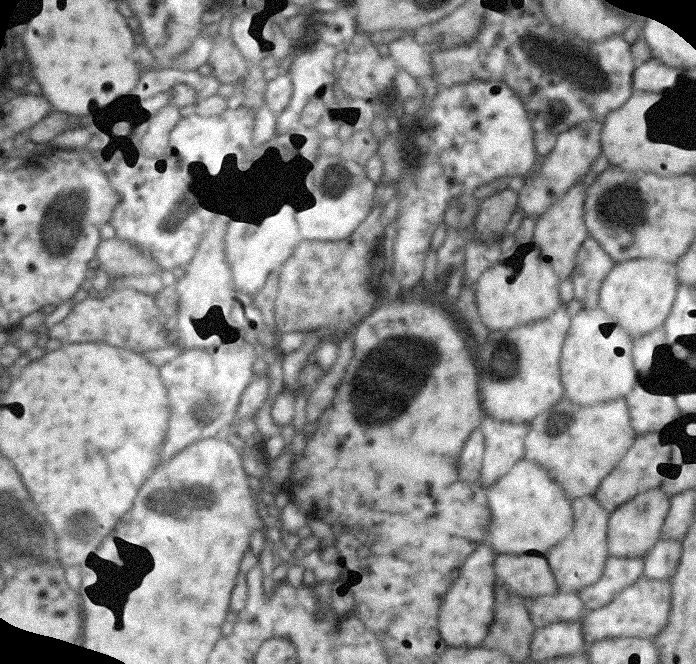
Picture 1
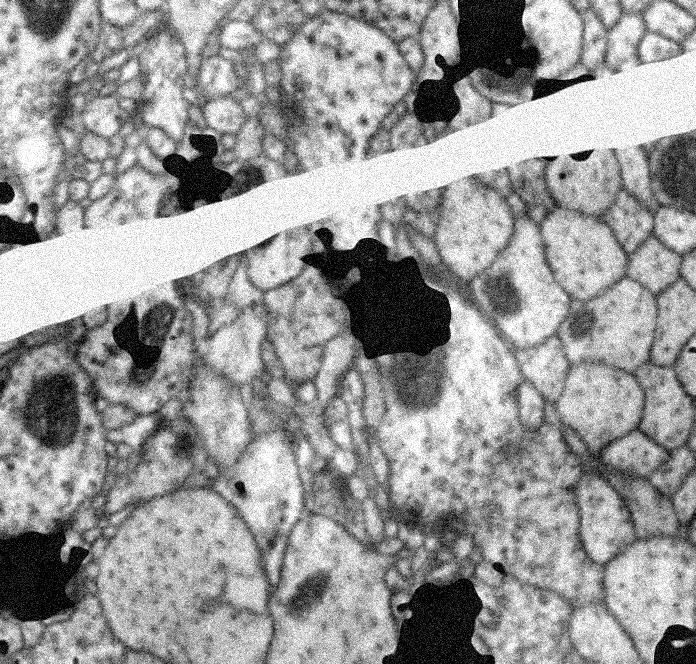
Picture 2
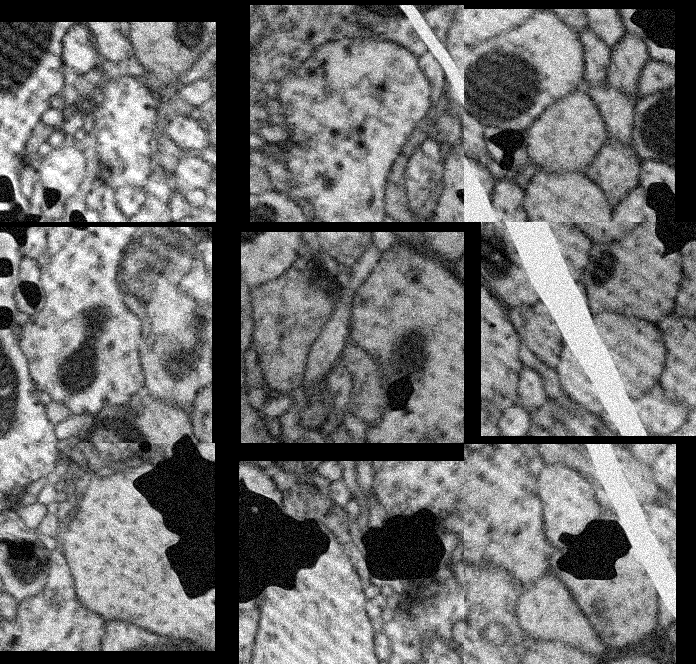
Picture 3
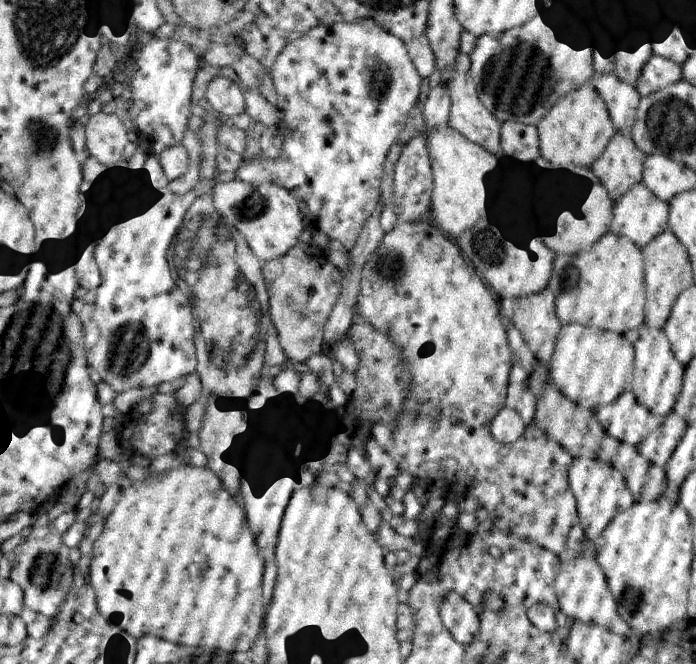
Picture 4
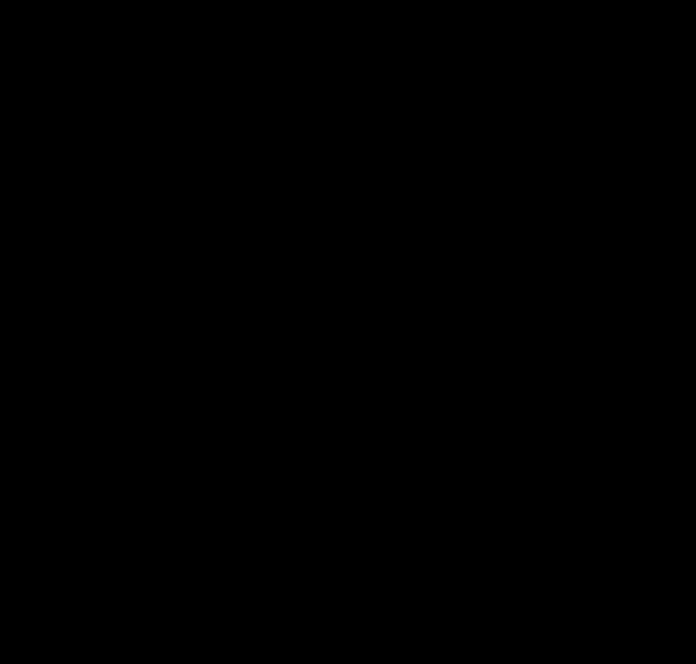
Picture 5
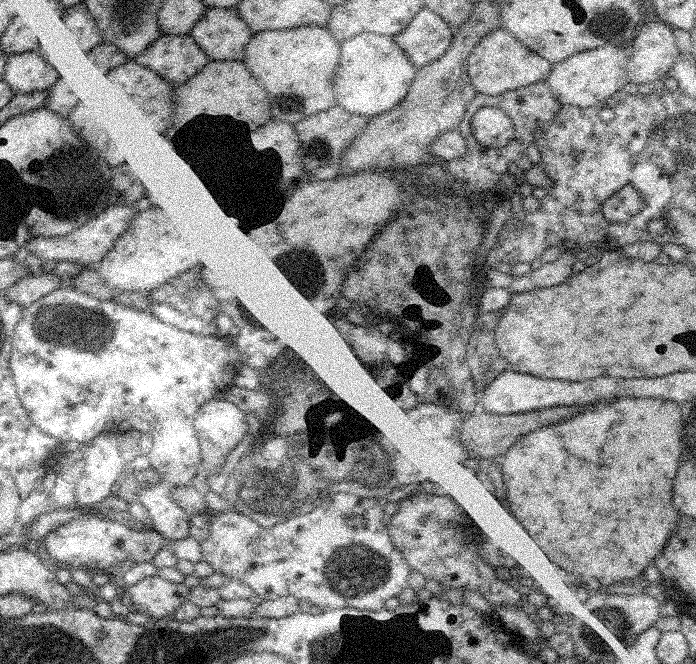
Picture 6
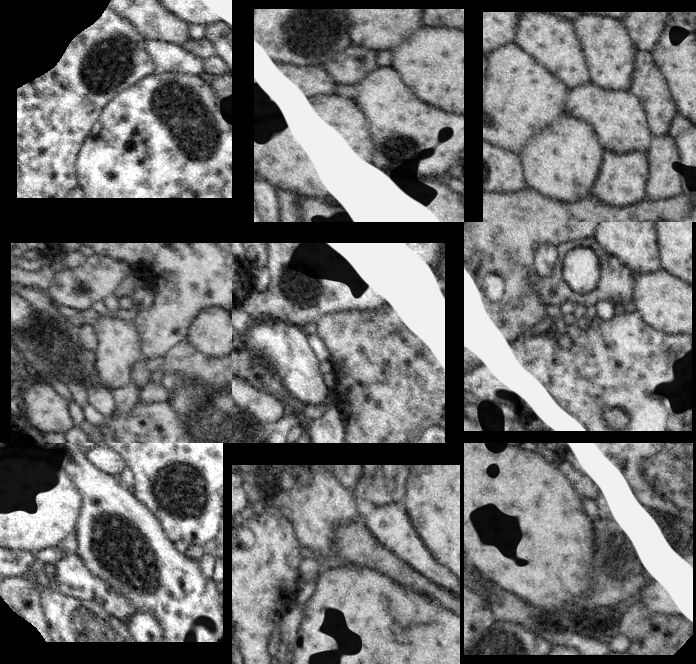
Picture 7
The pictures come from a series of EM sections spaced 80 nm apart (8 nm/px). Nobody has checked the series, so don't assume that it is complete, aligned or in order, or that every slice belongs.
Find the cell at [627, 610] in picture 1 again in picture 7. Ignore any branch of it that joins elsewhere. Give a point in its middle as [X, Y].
[677, 52]

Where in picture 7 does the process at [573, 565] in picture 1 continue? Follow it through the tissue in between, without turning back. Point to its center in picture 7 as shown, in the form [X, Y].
[619, 119]

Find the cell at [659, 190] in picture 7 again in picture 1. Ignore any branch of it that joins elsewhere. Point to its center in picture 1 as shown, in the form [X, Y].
[557, 609]

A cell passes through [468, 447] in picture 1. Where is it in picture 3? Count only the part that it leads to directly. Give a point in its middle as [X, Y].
[531, 392]

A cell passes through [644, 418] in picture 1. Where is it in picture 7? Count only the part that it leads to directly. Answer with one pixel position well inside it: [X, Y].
[494, 17]

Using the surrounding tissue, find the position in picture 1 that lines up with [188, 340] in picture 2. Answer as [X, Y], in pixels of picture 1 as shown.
[215, 230]

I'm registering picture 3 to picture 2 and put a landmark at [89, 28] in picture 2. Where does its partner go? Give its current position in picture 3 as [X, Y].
[53, 71]

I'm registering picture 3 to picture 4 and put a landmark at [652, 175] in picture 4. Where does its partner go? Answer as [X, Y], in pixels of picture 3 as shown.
[649, 173]

